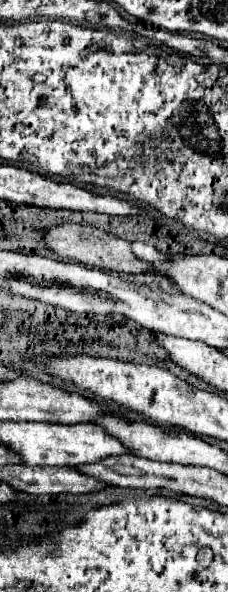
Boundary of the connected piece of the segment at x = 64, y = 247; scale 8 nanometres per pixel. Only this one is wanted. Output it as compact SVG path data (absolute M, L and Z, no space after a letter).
M60 224L56 228L50 228L44 232L44 244L48 250L56 252L64 260L76 260L86 266L96 266L104 268L110 272L126 272L126 274L146 274L154 272L154 266L136 258L130 250L130 242L104 232L94 226L84 226L84 224Z

